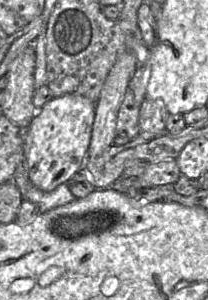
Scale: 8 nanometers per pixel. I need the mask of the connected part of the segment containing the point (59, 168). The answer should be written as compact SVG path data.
M77 94L53 98L38 110L24 133L24 154L33 186L41 191L53 191L84 166L94 117L95 103Z

